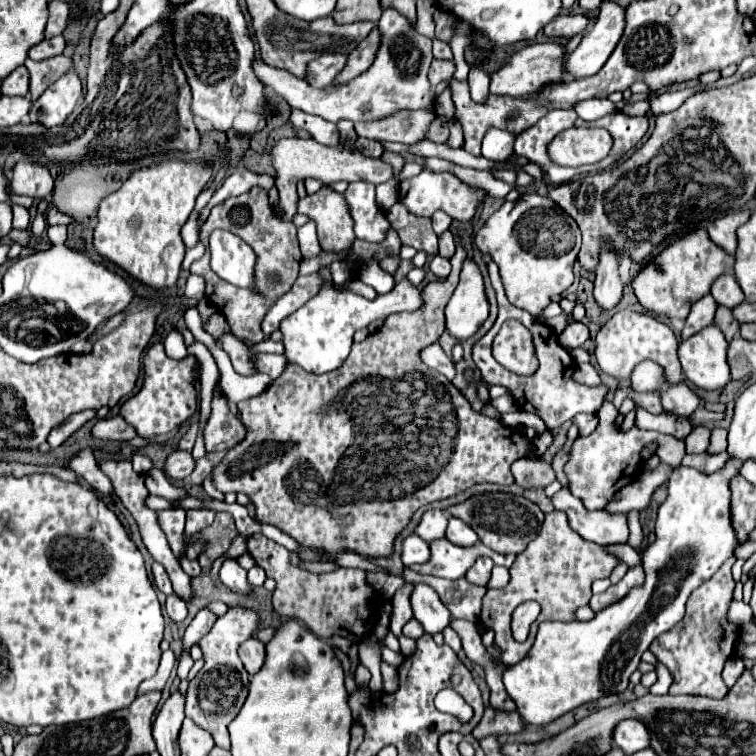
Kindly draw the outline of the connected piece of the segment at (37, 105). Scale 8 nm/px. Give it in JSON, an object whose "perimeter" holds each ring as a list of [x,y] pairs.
{"perimeter":[[[72,70],[46,88],[46,92],[32,104],[30,120],[46,128],[60,126],[72,114],[78,100],[82,100],[82,86],[78,74]]]}

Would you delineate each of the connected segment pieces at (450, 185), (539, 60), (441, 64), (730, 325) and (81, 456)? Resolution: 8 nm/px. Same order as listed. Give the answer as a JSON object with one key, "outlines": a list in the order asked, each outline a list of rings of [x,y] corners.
{"outlines":[[[[424,168],[418,176],[410,178],[408,182],[400,182],[400,202],[416,216],[432,216],[436,210],[444,210],[454,220],[472,220],[476,206],[484,200],[484,190],[468,186],[460,182],[450,172],[432,172],[430,168]]],[[[544,42],[544,44],[526,46],[524,50],[514,54],[502,66],[502,70],[492,74],[490,92],[492,94],[510,94],[512,98],[526,98],[526,94],[538,94],[538,90],[542,90],[542,86],[550,86],[554,82],[564,80],[566,56],[568,56],[566,46],[560,42]]],[[[432,60],[432,68],[430,68],[428,78],[430,78],[430,82],[434,86],[440,84],[440,82],[446,82],[446,90],[444,92],[450,94],[450,82],[454,78],[454,70],[456,70],[456,66],[450,60]]],[[[718,306],[718,310],[716,310],[716,318],[714,318],[714,324],[724,332],[724,336],[726,336],[728,342],[730,342],[730,340],[738,334],[738,330],[740,330],[740,324],[734,320],[730,308],[726,308],[726,306]]],[[[82,448],[80,452],[76,452],[70,462],[68,462],[68,468],[74,470],[78,476],[82,476],[94,490],[102,492],[102,494],[110,494],[112,492],[112,484],[110,480],[100,472],[98,464],[96,464],[96,458],[92,454],[90,448]]]]}

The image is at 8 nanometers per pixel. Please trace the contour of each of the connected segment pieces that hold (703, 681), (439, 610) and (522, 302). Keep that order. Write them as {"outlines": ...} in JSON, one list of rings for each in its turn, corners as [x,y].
{"outlines":[[[[728,558],[724,566],[706,580],[700,588],[696,588],[686,604],[684,620],[654,640],[650,652],[662,662],[672,674],[670,694],[698,694],[708,698],[724,698],[728,688],[724,686],[720,674],[726,660],[734,654],[736,642],[740,638],[740,626],[728,624],[726,612],[734,598],[734,578],[732,566],[736,558]]],[[[414,584],[412,608],[414,608],[414,618],[424,626],[426,634],[430,636],[450,626],[452,620],[450,610],[442,604],[438,594],[426,584]]],[[[522,194],[516,202],[504,202],[476,234],[482,254],[490,254],[500,268],[508,300],[542,322],[542,308],[552,296],[562,294],[572,282],[572,264],[576,262],[582,238],[578,224],[548,196]]]]}

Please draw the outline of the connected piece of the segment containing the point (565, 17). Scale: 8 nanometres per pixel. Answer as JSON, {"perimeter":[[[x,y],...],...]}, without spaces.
{"perimeter":[[[562,12],[550,26],[546,26],[544,34],[550,38],[572,38],[588,26],[588,18],[576,12]]]}

